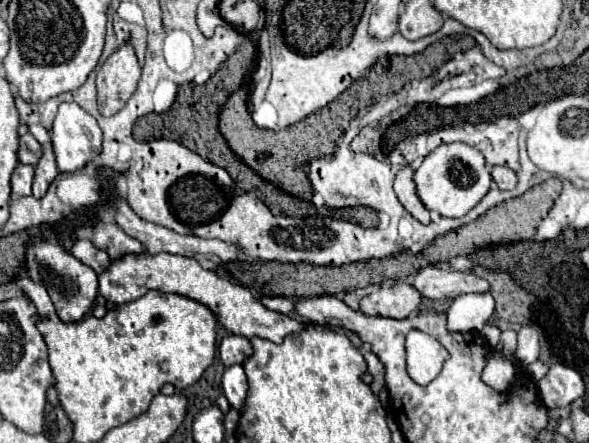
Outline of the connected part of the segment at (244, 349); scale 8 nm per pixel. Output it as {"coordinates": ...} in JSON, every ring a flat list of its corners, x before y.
{"coordinates":[[226,336,222,342,220,342,220,360,222,364,228,368,228,366,234,366,234,364,244,364,250,356,252,356,252,344,248,338,244,336]]}

